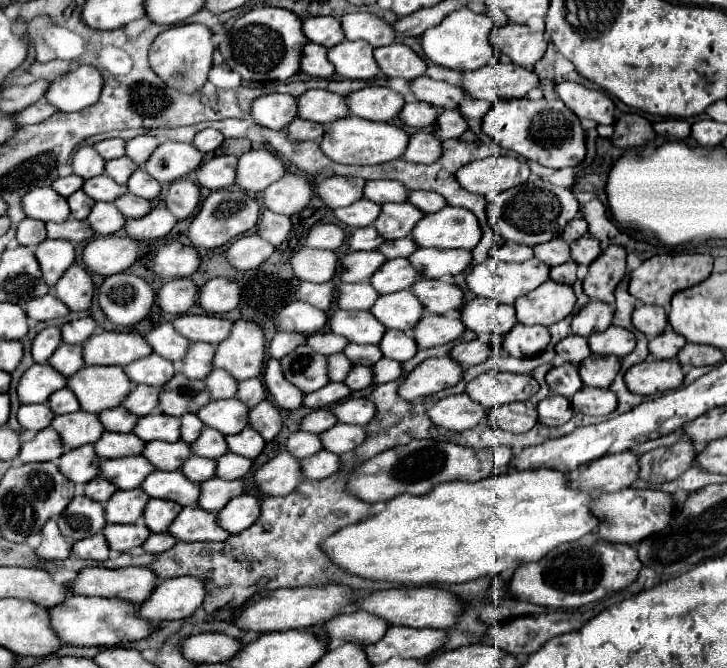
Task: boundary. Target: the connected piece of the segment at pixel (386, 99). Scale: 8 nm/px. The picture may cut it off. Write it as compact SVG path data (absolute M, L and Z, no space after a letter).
M365 87L349 93L345 103L349 107L349 115L353 117L367 121L391 121L399 115L405 99L389 87Z

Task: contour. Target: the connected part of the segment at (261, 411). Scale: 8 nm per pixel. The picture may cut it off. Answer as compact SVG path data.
M265 399L249 409L249 427L253 427L265 441L273 441L281 431L281 425L281 415L271 401Z

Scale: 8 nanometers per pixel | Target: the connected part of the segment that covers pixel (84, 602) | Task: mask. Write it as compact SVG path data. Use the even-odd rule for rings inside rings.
M69 595L57 607L47 609L49 621L57 637L67 645L95 645L95 647L115 647L125 641L143 639L151 633L153 623L139 619L135 613L137 605L125 603L121 599L101 599L101 597L81 597Z

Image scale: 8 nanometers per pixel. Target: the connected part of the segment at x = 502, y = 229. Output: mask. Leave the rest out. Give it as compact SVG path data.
M533 181L509 191L503 191L495 197L491 205L487 205L489 225L505 239L519 245L535 247L539 243L551 241L561 235L565 225L579 215L579 203L571 189L555 187L547 181Z

